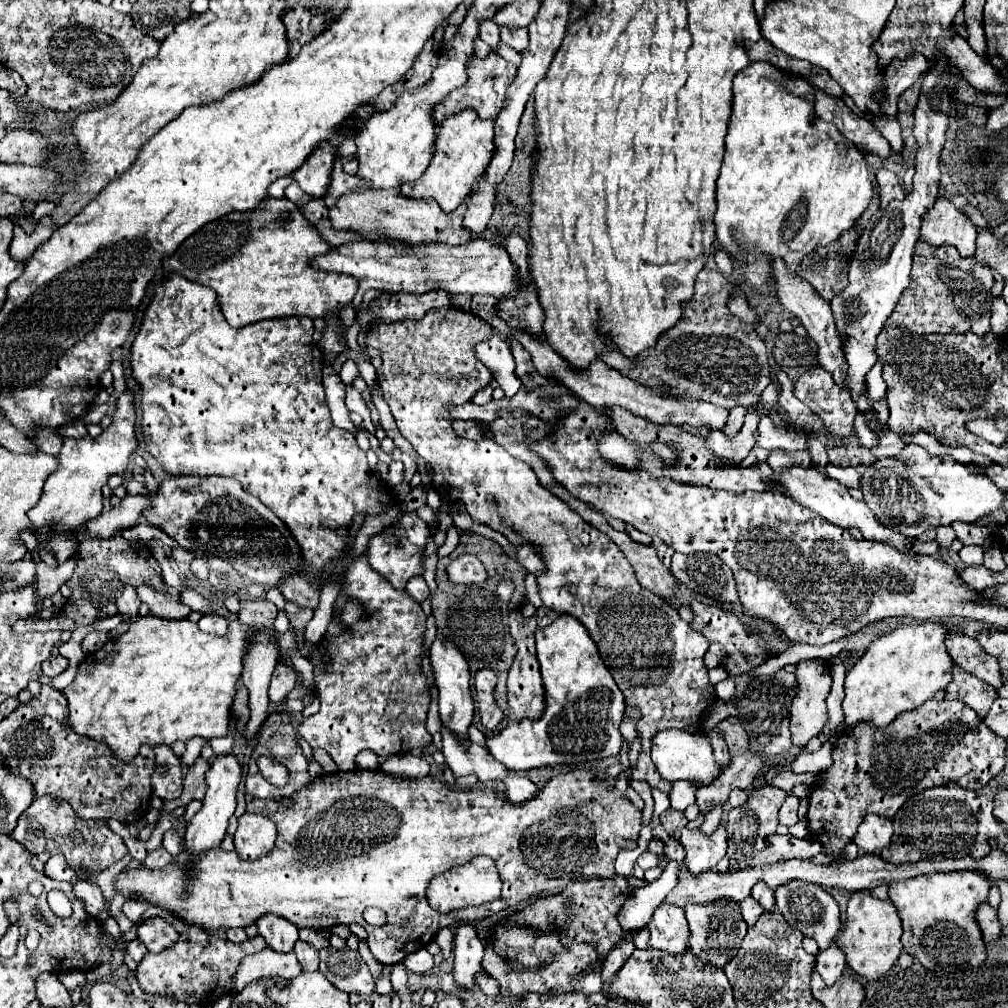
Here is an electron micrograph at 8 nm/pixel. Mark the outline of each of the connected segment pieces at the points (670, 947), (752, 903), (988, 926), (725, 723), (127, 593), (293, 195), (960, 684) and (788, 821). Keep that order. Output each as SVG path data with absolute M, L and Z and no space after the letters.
M663 901L655 909L655 915L651 917L651 923L647 927L651 931L649 945L655 949L663 949L673 955L679 955L689 947L689 941L687 941L689 929L681 907L675 907Z
M753 897L743 899L739 905L741 905L741 913L743 913L743 919L747 921L747 925L755 923L755 921L759 919L759 915L763 915L763 913L765 913L765 911L763 911L763 907L761 907Z
M983 903L977 911L977 921L979 921L979 927L983 931L983 939L985 943L991 943L991 941L997 941L1001 937L1001 929L1003 925L999 923L999 917L997 917L997 909L991 907L989 903Z
M727 717L727 719L719 721L717 723L717 729L719 729L719 733L723 735L723 739L725 739L727 747L729 747L731 757L747 753L749 735L747 735L747 731L743 729L743 725L739 723L737 717Z
M131 585L125 587L125 589L123 589L123 595L117 599L119 613L121 613L127 621L131 621L133 617L137 617L139 605L141 605L141 601L139 601L139 597L137 597L137 591L135 591Z
M295 181L285 189L285 197L291 199L293 203L297 203L297 205L305 205L305 203L309 203L309 199L311 199L307 193L301 191L299 183L295 183Z
M961 667L953 669L953 681L945 689L945 699L959 699L959 701L967 703L969 707L973 707L979 713L979 717L987 715L991 703L997 697L999 695L997 695L995 687L991 687L989 683L963 671Z
M789 795L787 799L785 799L785 803L781 805L781 809L779 809L779 823L781 825L793 825L793 823L797 823L799 819L797 819L797 809L799 809L799 803L801 803L801 799L799 797L795 797L795 795Z

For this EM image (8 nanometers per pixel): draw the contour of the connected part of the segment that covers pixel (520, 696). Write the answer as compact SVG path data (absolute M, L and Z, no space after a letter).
M517 617L513 623L509 623L509 627L511 627L511 635L513 635L519 651L515 655L515 661L513 661L509 677L507 677L507 705L517 721L541 719L545 701L543 701L543 679L541 679L537 653L535 653L535 631L533 631L535 621L527 621L521 625L521 621Z

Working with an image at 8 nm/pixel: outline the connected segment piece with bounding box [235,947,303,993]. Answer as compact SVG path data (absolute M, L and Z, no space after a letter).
M269 947L255 955L247 955L243 963L239 963L235 971L235 993L239 993L245 985L249 985L255 979L261 977L281 977L281 979L293 979L303 973L303 967L299 967L299 961L295 959L295 953L275 953Z

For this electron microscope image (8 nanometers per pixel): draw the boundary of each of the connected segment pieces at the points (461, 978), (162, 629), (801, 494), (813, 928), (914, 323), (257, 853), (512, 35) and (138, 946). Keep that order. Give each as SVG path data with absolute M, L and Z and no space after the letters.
M469 923L457 925L453 953L455 953L453 963L455 983L459 987L471 989L475 983L475 973L481 971L481 959L483 959L483 943L473 925Z
M139 617L135 621L131 621L129 625L129 631L121 637L111 637L99 651L87 655L81 665L79 665L79 671L77 671L77 677L75 681L63 691L67 695L67 701L69 701L69 721L73 725L73 729L79 733L79 735L89 735L91 739L97 739L97 741L103 741L113 749L113 753L121 759L121 761L131 761L137 753L139 753L139 747L143 743L155 747L155 745L171 745L173 741L187 741L191 737L205 737L205 739L213 739L213 737L225 737L227 735L227 729L229 729L229 723L231 723L231 705L233 705L233 699L237 695L237 683L241 681L243 677L243 657L249 649L249 639L253 637L255 629L251 625L245 625L245 623L239 623L237 617L229 619L229 633L223 635L223 637L217 637L217 635L207 635L207 633L201 633L197 629L195 623L191 623L189 619L183 619L183 621L165 621L165 619L159 619L159 617Z
M785 467L779 475L773 473L771 479L769 479L769 485L777 491L777 489L783 489L783 495L791 497L793 501L797 501L799 505L811 509L813 513L821 515L823 519L827 519L829 523L833 525L839 525L843 529L849 529L849 527L857 527L861 529L863 537L865 539L873 539L873 541L883 541L883 543L889 543L893 545L895 549L899 551L909 551L909 545L913 543L911 537L905 537L901 533L895 533L891 529L885 529L879 519L871 513L871 509L863 503L863 501L855 501L847 487L841 485L839 481L833 481L833 479L827 479L825 475L813 471L811 467L809 469L803 469L803 467Z
M791 881L791 883L785 883L783 887L775 889L775 901L777 901L777 909L781 911L781 915L803 935L813 937L817 941L819 949L827 949L829 943L837 937L839 927L841 927L839 905L823 887L815 887L815 883Z
M919 241L913 255L911 283L903 291L895 311L889 315L887 325L903 325L915 333L965 333L985 335L991 317L991 285L993 273L983 267L975 257L963 259L955 247L931 247Z
M243 813L235 831L235 851L245 861L255 861L267 855L277 839L275 823L263 815Z
M507 27L501 29L501 41L513 47L517 53L523 53L527 49L527 39L529 39L527 29L507 29Z
M133 939L133 941L127 943L127 953L129 953L137 963L139 963L139 961L143 959L143 955L147 953L147 949L143 947L143 943L141 943L139 939Z

